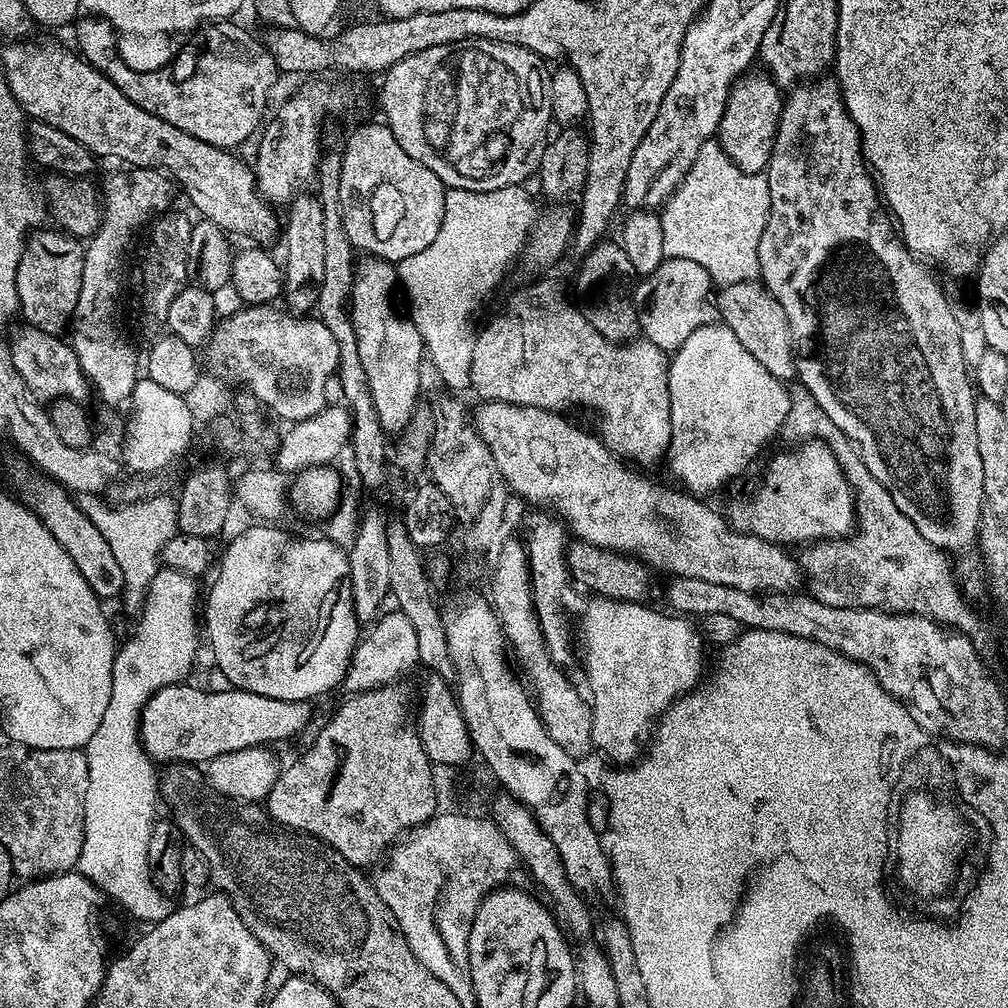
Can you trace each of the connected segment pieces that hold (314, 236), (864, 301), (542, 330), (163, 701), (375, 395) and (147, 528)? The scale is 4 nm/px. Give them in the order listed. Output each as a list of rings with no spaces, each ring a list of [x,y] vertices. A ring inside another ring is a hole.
[[[301,194],[287,205],[288,221],[282,224],[282,240],[284,236],[284,269],[283,303],[287,311],[293,314],[308,314],[316,307],[319,300],[319,288],[325,273],[325,223],[323,208],[315,195]]]
[[[812,78],[800,82],[784,96],[784,109],[778,122],[776,141],[772,143],[772,153],[768,156],[766,175],[770,186],[770,214],[766,230],[762,230],[762,242],[758,242],[759,279],[768,293],[782,306],[792,332],[792,342],[797,353],[796,368],[799,383],[818,402],[818,406],[834,422],[834,426],[846,439],[860,449],[860,458],[866,462],[866,470],[882,482],[882,486],[894,498],[894,506],[918,526],[918,534],[934,546],[947,552],[954,561],[959,583],[965,597],[980,596],[986,592],[986,572],[982,567],[982,557],[978,547],[980,539],[980,515],[984,505],[984,479],[982,478],[982,454],[978,446],[978,426],[976,425],[977,393],[970,366],[962,354],[962,338],[954,314],[953,301],[948,300],[942,285],[936,281],[933,269],[921,257],[916,256],[900,239],[894,221],[882,203],[878,184],[870,175],[870,169],[860,151],[860,132],[854,126],[844,105],[840,85],[832,78]]]
[[[536,280],[533,284],[528,284],[525,288],[518,289],[509,298],[508,308],[502,309],[481,332],[479,329],[475,333],[476,341],[474,342],[474,350],[470,358],[471,391],[473,393],[477,392],[480,395],[479,399],[481,401],[501,400],[502,402],[510,402],[511,404],[525,404],[526,406],[547,408],[549,410],[568,410],[564,408],[572,408],[575,404],[581,404],[584,408],[593,408],[596,411],[597,418],[600,419],[598,435],[617,456],[627,458],[629,461],[638,460],[644,464],[652,464],[655,460],[663,461],[671,438],[670,390],[667,388],[669,357],[658,346],[654,346],[654,342],[643,338],[627,342],[608,340],[598,330],[594,330],[594,326],[590,326],[590,322],[581,314],[579,307],[574,303],[573,297],[569,296],[564,293],[563,286],[556,280]]]
[[[181,682],[156,691],[140,716],[140,740],[149,757],[160,764],[206,764],[218,754],[263,747],[300,733],[312,710],[309,701],[268,698],[240,689],[211,692]]]
[[[365,255],[355,265],[350,315],[357,336],[358,355],[366,372],[370,397],[378,422],[385,433],[399,434],[412,420],[420,396],[420,363],[425,363],[426,353],[418,326],[407,315],[396,313],[392,295],[398,292],[398,268],[395,263],[379,256]]]
[[[78,492],[74,496],[82,514],[86,514],[86,518],[90,518],[94,526],[98,526],[98,531],[102,534],[102,538],[106,538],[114,559],[118,561],[118,566],[122,566],[124,571],[122,601],[124,600],[124,608],[132,618],[139,617],[140,611],[144,608],[144,599],[150,582],[154,582],[154,576],[162,566],[166,542],[170,542],[170,538],[178,531],[175,499],[171,495],[169,497],[164,495],[153,494],[144,500],[120,502],[117,503],[117,508],[107,504],[103,500],[105,497],[95,492]]]

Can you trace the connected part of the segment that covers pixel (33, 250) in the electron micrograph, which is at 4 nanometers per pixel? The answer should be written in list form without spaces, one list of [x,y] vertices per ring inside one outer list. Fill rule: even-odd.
[[[41,227],[29,235],[24,246],[24,257],[18,262],[18,298],[20,312],[25,316],[27,323],[43,332],[63,333],[69,327],[72,315],[78,306],[78,296],[82,294],[82,266],[84,265],[85,245],[77,237],[68,235],[55,227]]]

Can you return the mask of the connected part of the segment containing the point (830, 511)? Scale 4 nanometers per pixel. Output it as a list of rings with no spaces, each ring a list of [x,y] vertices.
[[[815,438],[797,443],[789,452],[780,452],[764,468],[764,477],[753,492],[736,492],[728,504],[726,519],[740,532],[748,532],[781,546],[804,546],[818,540],[843,538],[853,531],[856,524],[856,493],[834,450],[827,442]]]

